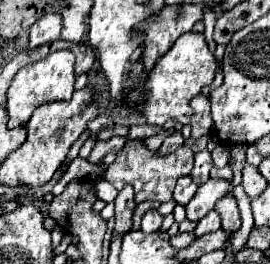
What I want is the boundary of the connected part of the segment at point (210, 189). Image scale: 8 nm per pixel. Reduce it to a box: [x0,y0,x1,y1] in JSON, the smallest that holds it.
[186,179,228,223]

